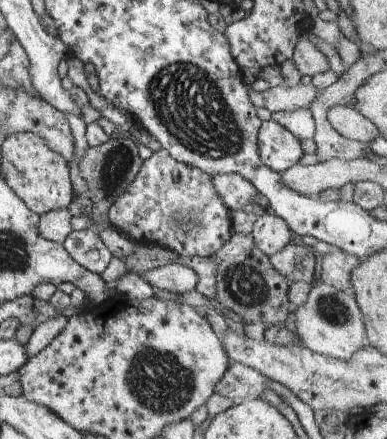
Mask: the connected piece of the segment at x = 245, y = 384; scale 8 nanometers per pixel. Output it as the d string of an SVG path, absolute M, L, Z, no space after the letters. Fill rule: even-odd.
M236 363L225 371L223 378L215 385L214 392L238 403L251 398L260 398L260 394L267 388L268 380L258 370Z

